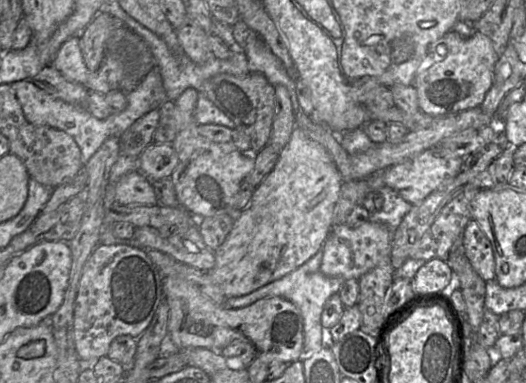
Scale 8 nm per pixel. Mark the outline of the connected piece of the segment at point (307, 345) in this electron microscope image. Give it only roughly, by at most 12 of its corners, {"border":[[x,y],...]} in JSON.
{"border":[[323,251],[243,296],[237,309],[281,297],[300,311],[303,361],[323,347],[321,315],[343,278],[320,270]]}

